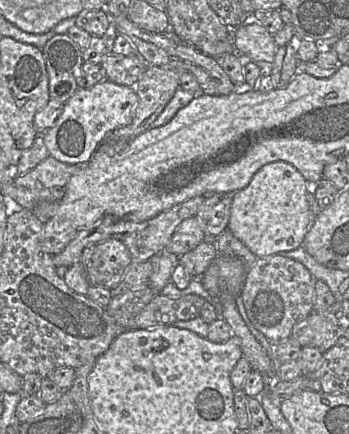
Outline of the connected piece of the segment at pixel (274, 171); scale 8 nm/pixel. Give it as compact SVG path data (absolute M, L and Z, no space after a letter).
M275 161L265 164L245 188L234 193L227 230L258 258L296 250L302 247L311 227L310 189L311 184L290 163Z

